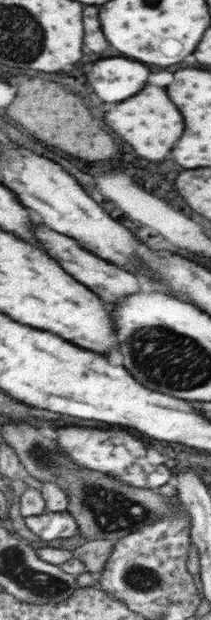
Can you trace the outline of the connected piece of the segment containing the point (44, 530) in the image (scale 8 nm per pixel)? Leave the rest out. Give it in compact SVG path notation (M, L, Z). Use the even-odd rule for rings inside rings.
M65 510L57 514L43 512L41 516L25 516L23 524L43 542L49 544L53 540L69 540L77 534L75 518Z

